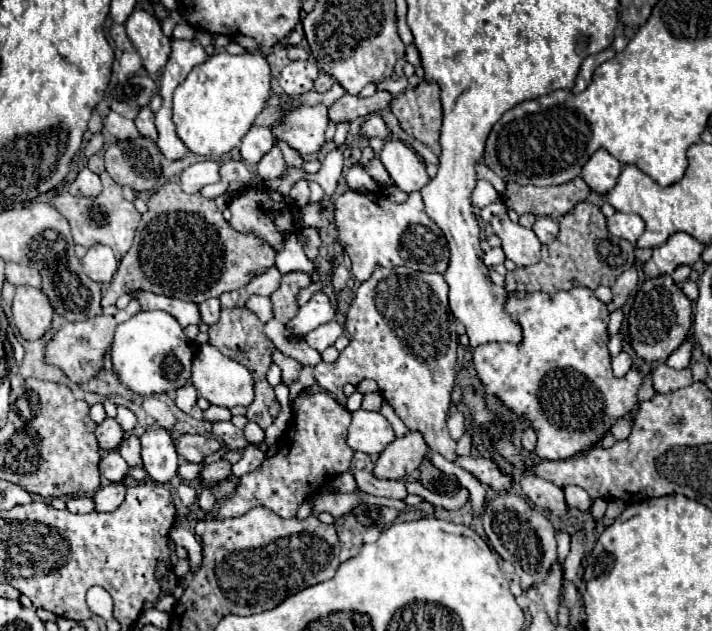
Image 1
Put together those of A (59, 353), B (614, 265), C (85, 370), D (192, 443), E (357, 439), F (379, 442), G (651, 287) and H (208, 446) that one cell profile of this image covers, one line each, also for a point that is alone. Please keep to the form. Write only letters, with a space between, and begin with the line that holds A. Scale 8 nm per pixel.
A C
B
D H
E F
G

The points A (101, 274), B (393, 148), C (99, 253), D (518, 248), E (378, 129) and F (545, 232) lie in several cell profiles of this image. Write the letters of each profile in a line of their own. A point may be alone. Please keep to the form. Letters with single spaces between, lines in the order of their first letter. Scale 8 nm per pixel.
A C
B
D
E
F

